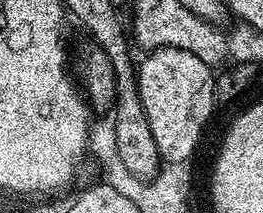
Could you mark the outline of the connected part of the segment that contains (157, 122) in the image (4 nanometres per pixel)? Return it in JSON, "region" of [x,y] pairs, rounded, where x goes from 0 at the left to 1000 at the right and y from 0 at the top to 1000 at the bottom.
{"region":[[[601,225],[559,249],[563,263],[525,300],[525,404],[540,498],[555,516],[555,554],[570,573],[570,629],[586,629],[586,667],[601,685],[612,737],[627,756],[684,765],[734,746],[730,709],[760,676],[760,634],[806,545],[810,474],[810,324],[768,272],[738,272],[707,235],[673,225]]]}

